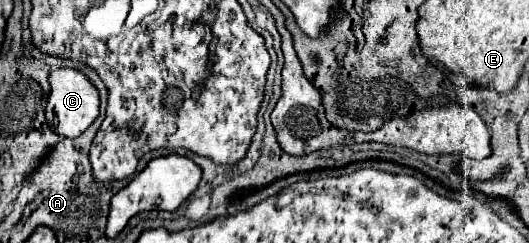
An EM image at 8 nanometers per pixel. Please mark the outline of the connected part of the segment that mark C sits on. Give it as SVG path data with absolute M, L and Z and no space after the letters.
M58 68L50 74L50 98L46 106L46 122L48 126L64 138L78 138L100 114L100 94L96 86L74 68Z

